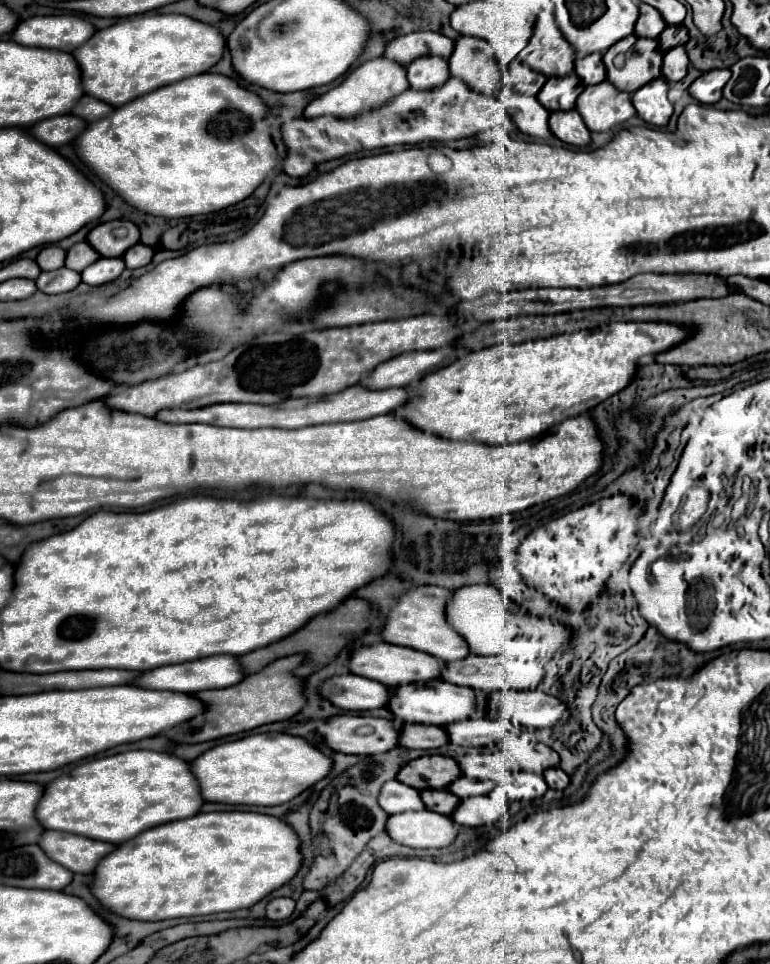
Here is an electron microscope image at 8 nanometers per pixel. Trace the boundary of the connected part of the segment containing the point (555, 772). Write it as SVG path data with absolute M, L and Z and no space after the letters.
M560 767L548 769L548 771L544 773L544 777L546 777L546 783L548 783L550 789L560 789L560 791L564 791L564 789L570 785L570 777L568 777L566 773L562 773Z

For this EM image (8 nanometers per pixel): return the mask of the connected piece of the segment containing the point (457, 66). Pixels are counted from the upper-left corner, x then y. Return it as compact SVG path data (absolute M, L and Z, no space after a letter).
M460 37L448 59L450 75L462 79L482 95L494 95L500 85L500 65L490 43L476 37Z

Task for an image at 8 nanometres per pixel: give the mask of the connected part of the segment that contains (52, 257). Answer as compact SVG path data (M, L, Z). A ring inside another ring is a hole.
M58 245L44 247L38 253L38 257L36 257L36 261L38 261L38 265L40 265L42 271L52 271L52 269L64 267L64 259L66 259L66 251L60 249Z

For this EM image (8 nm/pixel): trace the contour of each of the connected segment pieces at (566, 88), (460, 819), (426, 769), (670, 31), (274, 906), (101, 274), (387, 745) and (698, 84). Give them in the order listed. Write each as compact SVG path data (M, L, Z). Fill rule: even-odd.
M576 73L566 77L552 77L538 93L538 101L548 111L570 111L576 107L576 99L582 93L584 85Z
M468 797L460 801L458 809L452 813L452 819L466 827L480 827L496 823L506 813L506 809L506 805L490 797Z
M424 755L402 767L396 779L404 785L422 791L422 789L446 789L460 775L462 769L452 757ZM414 779L424 779L424 781L414 781Z
M668 25L662 31L662 37L658 37L658 43L662 45L662 51L670 51L672 47L684 45L688 41L688 31L684 25Z
M288 897L272 899L266 907L266 917L272 921L282 921L282 919L288 919L294 913L294 909L296 909L294 899L288 899Z
M100 257L94 265L86 267L82 271L82 281L88 285L102 285L102 283L110 283L116 277L120 277L120 273L126 269L124 261L120 257L108 259L108 257Z
M338 715L318 727L326 745L340 753L350 755L376 755L398 747L400 729L390 719ZM358 727L368 727L366 735L358 735Z
M712 69L710 73L702 73L692 85L688 87L688 93L706 105L714 105L722 99L722 87L730 79L730 69Z

